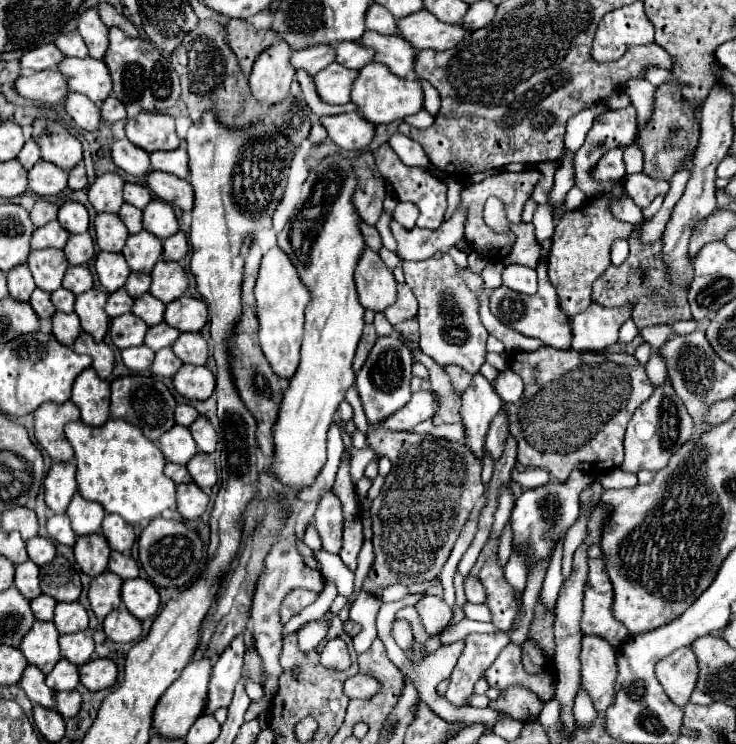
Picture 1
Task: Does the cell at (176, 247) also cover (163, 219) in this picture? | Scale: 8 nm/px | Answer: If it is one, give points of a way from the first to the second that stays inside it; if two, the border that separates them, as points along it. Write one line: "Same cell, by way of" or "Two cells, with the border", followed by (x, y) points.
Two cells, with the border (163, 242), (166, 239), (168, 239), (168, 237), (175, 235), (181, 228)

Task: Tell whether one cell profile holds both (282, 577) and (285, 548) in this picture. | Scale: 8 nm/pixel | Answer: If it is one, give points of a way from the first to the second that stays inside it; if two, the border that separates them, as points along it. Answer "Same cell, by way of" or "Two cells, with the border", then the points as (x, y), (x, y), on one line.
Same cell, by way of (276, 554)

